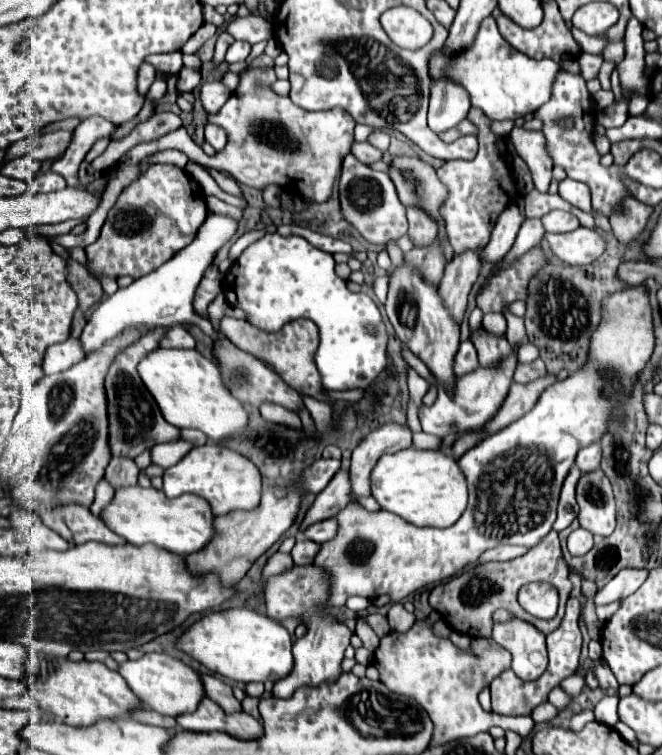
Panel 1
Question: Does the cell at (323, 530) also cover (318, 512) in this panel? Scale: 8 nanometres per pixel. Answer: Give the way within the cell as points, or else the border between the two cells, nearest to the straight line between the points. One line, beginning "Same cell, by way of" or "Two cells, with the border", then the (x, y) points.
Two cells, with the border (301, 533), (304, 532), (310, 525), (316, 524), (318, 521), (324, 521), (324, 519), (334, 518)

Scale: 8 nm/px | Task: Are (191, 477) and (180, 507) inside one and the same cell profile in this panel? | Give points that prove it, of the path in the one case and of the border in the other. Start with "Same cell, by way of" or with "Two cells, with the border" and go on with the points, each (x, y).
Two cells, with the border (161, 490), (169, 498), (176, 498), (186, 493), (199, 495), (210, 503), (210, 507), (212, 507), (213, 512), (217, 516)

